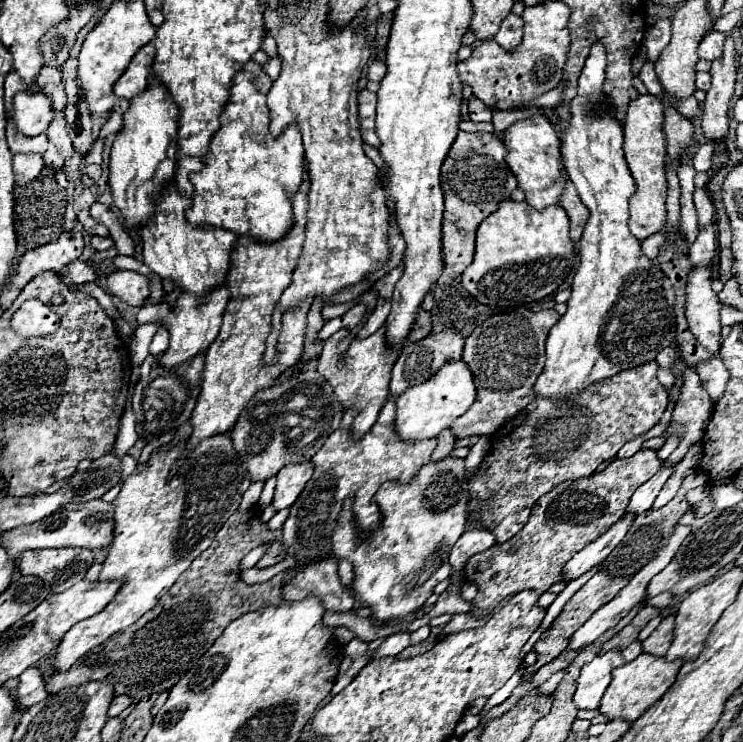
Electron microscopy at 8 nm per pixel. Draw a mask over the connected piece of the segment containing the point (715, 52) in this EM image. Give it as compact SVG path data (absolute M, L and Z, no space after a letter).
M715 29L707 31L707 35L701 39L699 49L697 49L699 57L707 59L707 61L717 59L721 55L721 51L723 51L723 39L725 39L725 33L719 33Z

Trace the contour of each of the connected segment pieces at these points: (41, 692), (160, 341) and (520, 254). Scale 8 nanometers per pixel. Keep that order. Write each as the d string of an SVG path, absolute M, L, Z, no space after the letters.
M29 667L19 675L19 683L15 691L17 691L17 705L21 709L29 709L31 705L41 703L43 699L49 697L41 671L37 667Z
M159 327L157 333L153 335L149 353L151 353L151 355L159 355L159 353L163 353L163 351L167 349L167 345L169 345L169 333L167 333L165 327Z
M503 201L477 229L473 263L463 271L461 285L483 305L509 307L539 301L557 291L569 273L573 243L569 239L569 217L559 207L535 211L531 205Z

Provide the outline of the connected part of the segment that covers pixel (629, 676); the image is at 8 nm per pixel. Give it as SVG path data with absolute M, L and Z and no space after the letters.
M641 653L637 659L615 669L615 673L611 675L613 681L601 699L599 711L607 719L625 719L625 721L633 723L643 711L647 711L655 701L659 701L663 697L663 693L673 685L681 665L683 665L681 661L665 661L663 657Z

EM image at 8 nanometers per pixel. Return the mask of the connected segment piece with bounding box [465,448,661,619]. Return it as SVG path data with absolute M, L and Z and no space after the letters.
M646 448L629 459L613 459L603 471L585 479L565 481L543 495L533 507L527 525L511 541L497 543L495 547L477 553L467 561L465 579L479 587L477 597L471 601L473 609L469 615L483 619L505 597L517 591L531 589L535 593L545 593L553 583L563 581L565 563L625 513L633 491L651 479L659 467L661 461L657 459L656 450Z

